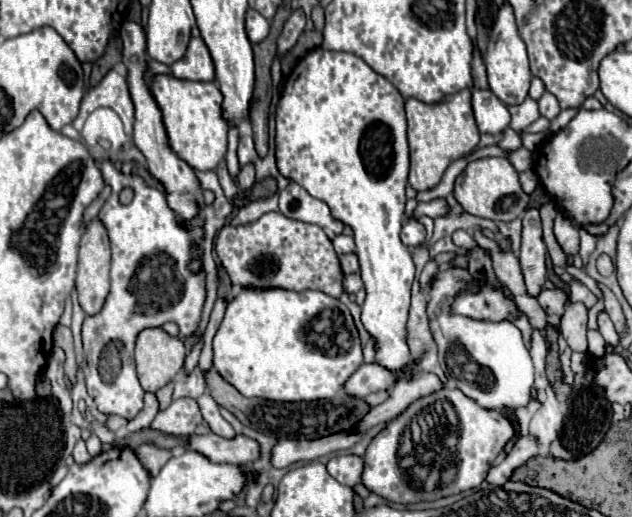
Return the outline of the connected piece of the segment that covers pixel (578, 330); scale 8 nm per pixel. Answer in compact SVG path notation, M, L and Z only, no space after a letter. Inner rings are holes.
M568 304L564 316L560 318L560 334L574 352L586 352L586 306Z

